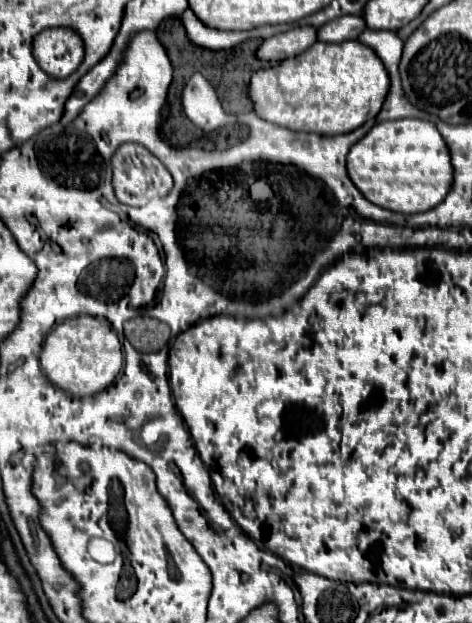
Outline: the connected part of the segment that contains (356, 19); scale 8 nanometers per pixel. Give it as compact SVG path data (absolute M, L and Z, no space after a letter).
M340 16L330 24L318 28L318 40L328 44L338 44L342 40L356 40L360 32L366 30L362 16Z

